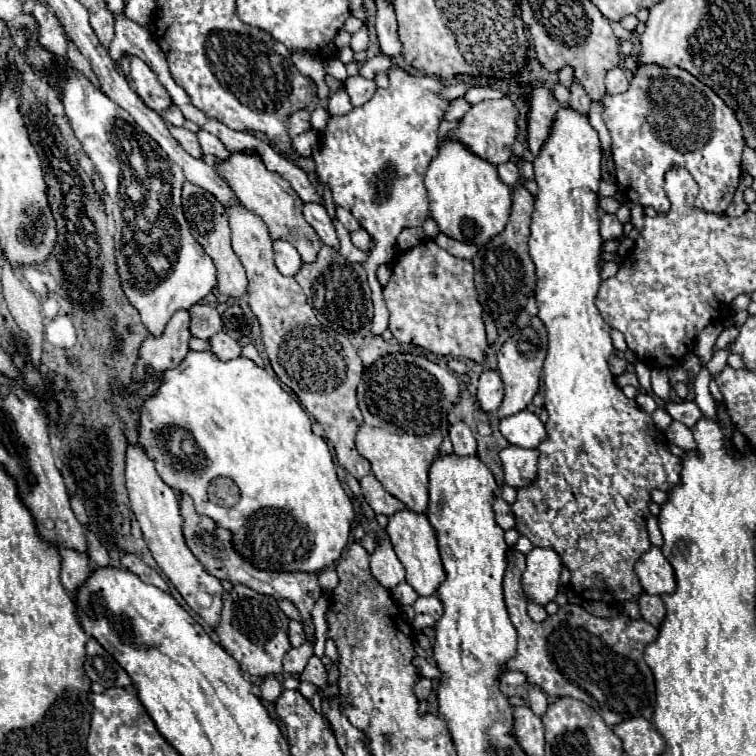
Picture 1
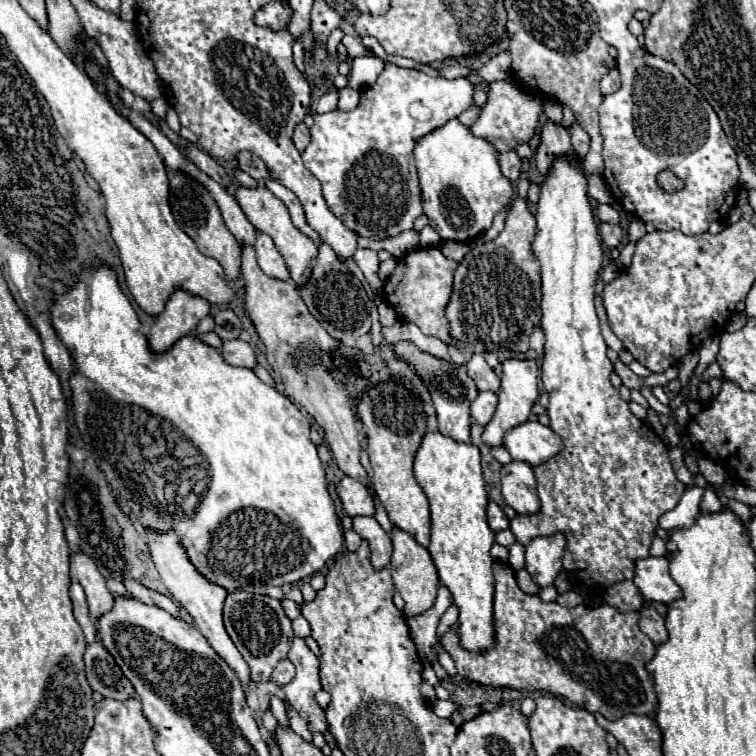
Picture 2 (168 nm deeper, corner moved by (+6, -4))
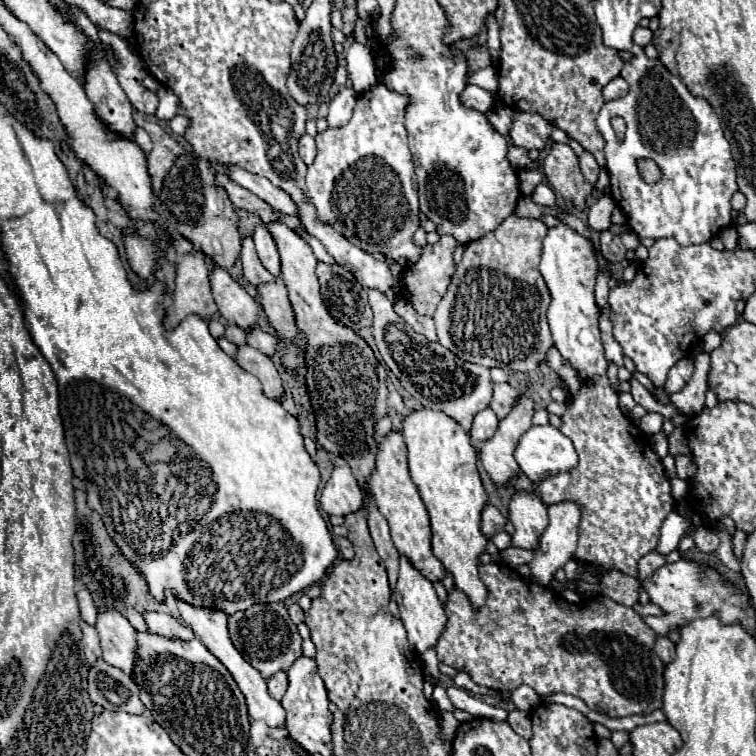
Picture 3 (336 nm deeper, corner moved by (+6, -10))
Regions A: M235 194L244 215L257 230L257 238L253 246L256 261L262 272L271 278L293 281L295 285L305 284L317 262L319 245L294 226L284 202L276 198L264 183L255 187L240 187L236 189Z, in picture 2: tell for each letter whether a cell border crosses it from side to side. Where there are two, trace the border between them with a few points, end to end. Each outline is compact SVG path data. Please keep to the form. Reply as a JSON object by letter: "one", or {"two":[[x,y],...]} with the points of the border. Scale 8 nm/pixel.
{"A":{"two":[[257,233],[265,233],[271,239],[285,261],[291,280]]}}

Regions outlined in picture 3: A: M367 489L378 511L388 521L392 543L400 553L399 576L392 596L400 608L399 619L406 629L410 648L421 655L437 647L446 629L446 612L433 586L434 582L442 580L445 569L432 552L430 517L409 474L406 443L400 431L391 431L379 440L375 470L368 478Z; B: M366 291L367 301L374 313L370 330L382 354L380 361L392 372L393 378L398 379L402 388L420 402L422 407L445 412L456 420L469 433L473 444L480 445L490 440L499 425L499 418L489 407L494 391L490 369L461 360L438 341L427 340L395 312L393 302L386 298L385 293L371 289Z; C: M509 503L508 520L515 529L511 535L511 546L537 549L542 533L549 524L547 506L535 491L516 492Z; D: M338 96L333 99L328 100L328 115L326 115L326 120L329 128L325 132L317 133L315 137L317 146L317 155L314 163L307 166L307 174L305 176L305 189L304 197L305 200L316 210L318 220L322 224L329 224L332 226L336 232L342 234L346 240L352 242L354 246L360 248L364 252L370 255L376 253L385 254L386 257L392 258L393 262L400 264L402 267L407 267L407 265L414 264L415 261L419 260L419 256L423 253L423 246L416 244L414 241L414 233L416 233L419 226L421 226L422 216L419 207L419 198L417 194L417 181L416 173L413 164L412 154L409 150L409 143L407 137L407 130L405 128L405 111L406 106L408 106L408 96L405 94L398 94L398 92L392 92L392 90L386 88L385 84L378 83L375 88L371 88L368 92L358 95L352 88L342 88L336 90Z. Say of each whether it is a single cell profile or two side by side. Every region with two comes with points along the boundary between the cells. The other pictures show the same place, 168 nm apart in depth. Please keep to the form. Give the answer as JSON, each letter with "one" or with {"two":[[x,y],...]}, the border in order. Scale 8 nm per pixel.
{"A":{"two":[[400,557],[403,555],[432,583]]},"B":{"two":[[488,407],[482,409],[473,418],[469,431]]},"C":"one","D":{"two":[[358,95],[349,119],[339,127],[329,127]]}}

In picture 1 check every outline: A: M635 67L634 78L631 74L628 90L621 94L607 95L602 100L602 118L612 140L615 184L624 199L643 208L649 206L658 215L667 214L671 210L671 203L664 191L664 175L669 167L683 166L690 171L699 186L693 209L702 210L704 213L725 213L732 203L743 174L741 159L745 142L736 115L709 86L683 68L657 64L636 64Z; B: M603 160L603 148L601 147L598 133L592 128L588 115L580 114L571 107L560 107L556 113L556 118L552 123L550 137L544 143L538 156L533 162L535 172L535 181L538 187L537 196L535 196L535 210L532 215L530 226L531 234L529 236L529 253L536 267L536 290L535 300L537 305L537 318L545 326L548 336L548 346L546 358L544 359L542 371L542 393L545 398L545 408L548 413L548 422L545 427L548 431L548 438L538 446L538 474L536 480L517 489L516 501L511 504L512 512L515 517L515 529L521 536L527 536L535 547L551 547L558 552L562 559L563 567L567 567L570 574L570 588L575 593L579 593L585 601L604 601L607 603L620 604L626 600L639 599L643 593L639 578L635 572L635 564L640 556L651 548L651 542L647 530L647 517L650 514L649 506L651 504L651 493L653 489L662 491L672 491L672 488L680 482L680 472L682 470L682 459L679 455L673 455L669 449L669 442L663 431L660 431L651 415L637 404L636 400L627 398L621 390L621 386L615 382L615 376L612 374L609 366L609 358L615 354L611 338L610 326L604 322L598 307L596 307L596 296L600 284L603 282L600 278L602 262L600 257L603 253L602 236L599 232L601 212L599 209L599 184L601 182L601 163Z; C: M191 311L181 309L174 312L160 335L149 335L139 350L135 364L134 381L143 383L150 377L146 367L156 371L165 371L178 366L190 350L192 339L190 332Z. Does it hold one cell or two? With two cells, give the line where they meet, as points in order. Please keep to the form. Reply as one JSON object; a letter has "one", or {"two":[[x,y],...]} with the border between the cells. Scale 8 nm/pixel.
{"A":"one","B":"one","C":"one"}

